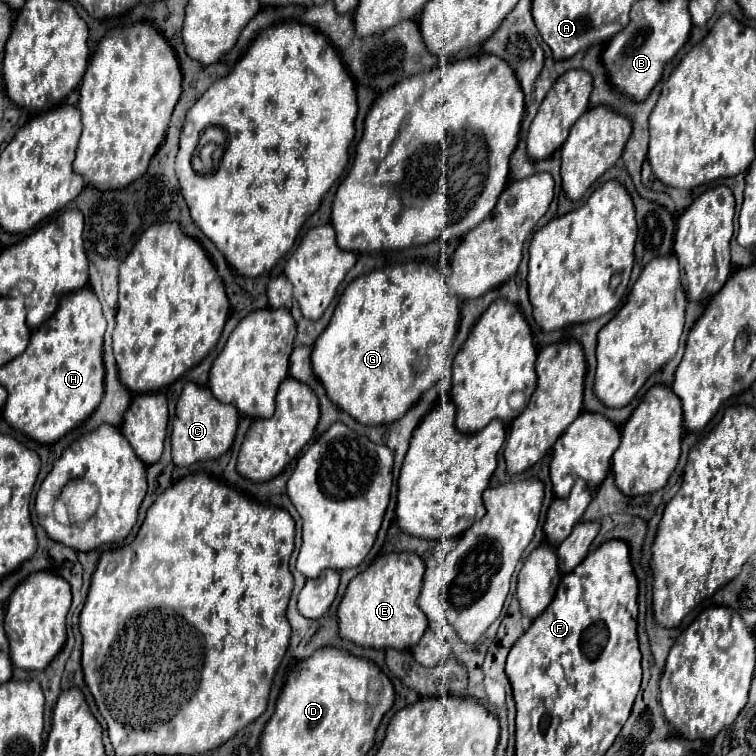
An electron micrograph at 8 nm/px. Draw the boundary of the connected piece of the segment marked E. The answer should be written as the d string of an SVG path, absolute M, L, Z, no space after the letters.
M392 552L376 558L376 562L360 572L348 586L340 606L338 624L340 638L364 646L364 648L394 648L410 650L420 642L424 630L428 628L428 618L418 606L418 596L422 588L424 562L410 552Z

